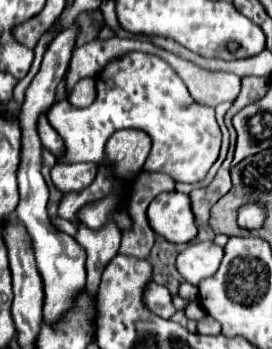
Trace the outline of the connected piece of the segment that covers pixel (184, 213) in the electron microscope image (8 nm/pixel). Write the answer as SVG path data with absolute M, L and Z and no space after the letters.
M178 191L158 195L148 207L148 221L154 233L170 243L188 243L198 233L190 199Z

